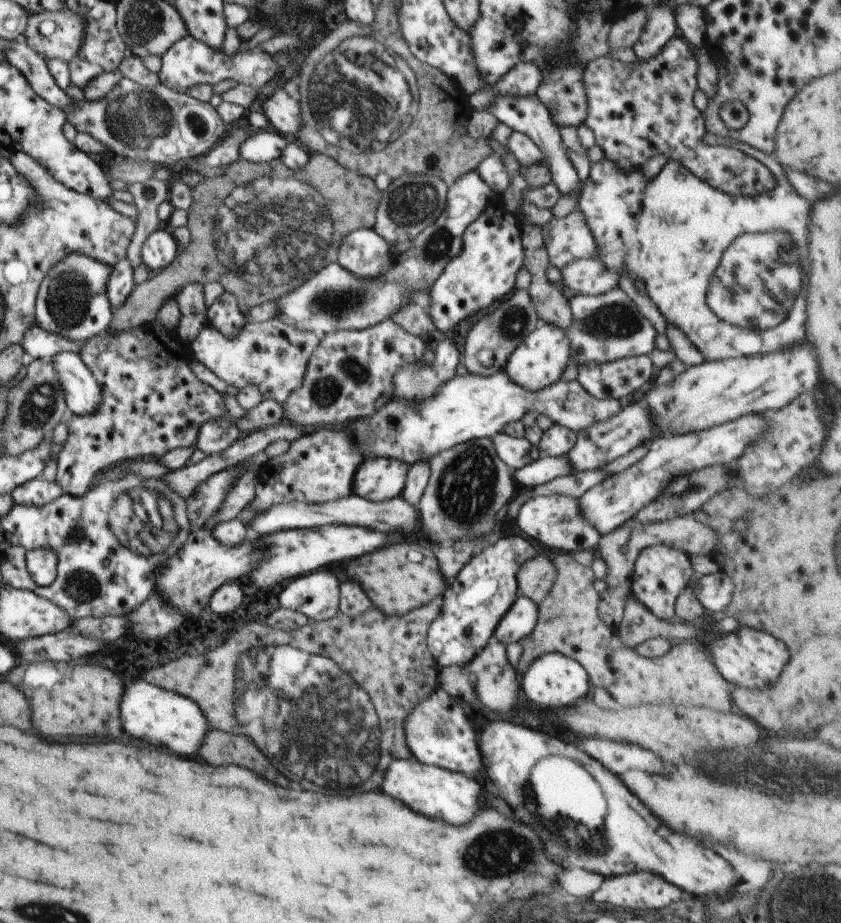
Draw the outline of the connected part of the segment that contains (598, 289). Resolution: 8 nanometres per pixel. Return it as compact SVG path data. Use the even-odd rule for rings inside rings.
M598 259L572 260L561 268L563 289L570 294L598 296L618 286L617 272L608 270Z

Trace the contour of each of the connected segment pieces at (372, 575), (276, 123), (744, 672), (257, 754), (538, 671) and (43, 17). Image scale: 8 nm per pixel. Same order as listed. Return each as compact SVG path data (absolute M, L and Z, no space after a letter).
M418 542L385 544L374 552L352 560L347 567L347 574L348 579L362 585L373 606L385 615L404 616L437 596L442 596L448 586L433 549Z
M277 89L268 95L262 108L264 115L274 130L294 139L297 130L301 127L300 105L285 89Z
M741 626L736 632L710 637L709 650L718 672L732 684L746 688L761 689L774 684L787 669L788 650L785 641L762 629Z
M210 728L201 744L200 756L208 764L214 764L214 766L240 764L252 772L258 772L258 776L270 780L272 784L278 784L284 788L290 786L290 780L282 776L268 762L268 758L260 752L258 746L248 735L235 735Z
M548 653L529 664L519 683L530 704L542 710L558 710L572 706L586 697L590 690L588 681L589 676L578 661L562 653Z
M43 10L41 13L29 15L22 39L46 60L60 59L69 63L77 55L86 29L85 19L72 11Z

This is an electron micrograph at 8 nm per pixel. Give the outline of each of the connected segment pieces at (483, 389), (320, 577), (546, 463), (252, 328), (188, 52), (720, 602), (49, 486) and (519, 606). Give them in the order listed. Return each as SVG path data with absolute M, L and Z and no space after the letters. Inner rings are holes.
M504 370L490 376L480 376L467 373L465 376L454 375L443 382L438 390L427 399L420 402L408 401L394 397L384 403L372 416L356 419L343 426L358 453L364 460L376 457L386 457L405 462L409 468L418 461L428 461L443 450L460 443L488 437L493 439L509 422L520 421L529 410L545 414L554 425L564 424L558 416L566 416L566 426L572 431L586 430L594 423L608 420L622 410L616 399L599 399L588 393L588 410L564 412L564 402L568 394L586 394L577 381L558 382L532 392L518 386Z
M318 569L302 576L297 576L285 584L279 594L281 607L298 611L310 621L325 621L334 618L339 612L339 582L336 575L327 569Z
M543 454L537 461L512 471L512 474L526 490L532 490L535 486L544 484L556 477L570 474L572 471L574 470L566 455L551 457Z
M278 318L263 323L246 323L233 339L226 338L206 322L192 341L191 350L194 359L210 368L228 385L233 384L240 390L248 384L255 384L264 399L282 404L292 391L300 388L310 355L320 341L314 332L287 325Z
M186 35L182 40L175 42L162 56L161 69L157 74L159 82L178 92L186 92L191 86L197 84L211 84L216 86L222 80L232 78L240 84L254 87L264 86L274 78L278 66L272 55L260 48L245 52L242 48L234 57L226 57L221 51L214 51L208 45L196 40L192 35Z
M720 571L706 577L697 577L693 591L710 612L722 611L733 598L733 580Z
M34 478L30 482L24 482L11 492L13 502L26 507L41 507L56 500L62 494L65 492L58 483L48 482L44 478Z
M519 595L498 623L493 635L505 645L521 641L534 630L537 612L537 604L533 600Z

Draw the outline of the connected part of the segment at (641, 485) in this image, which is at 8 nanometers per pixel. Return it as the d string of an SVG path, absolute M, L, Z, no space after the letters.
M750 413L738 420L709 428L706 432L656 438L652 444L648 444L648 454L642 460L618 474L606 476L601 484L593 486L578 498L583 519L594 524L604 536L635 518L637 512L658 498L676 477L714 465L731 466L750 443L758 441L767 431L764 420L756 414Z

